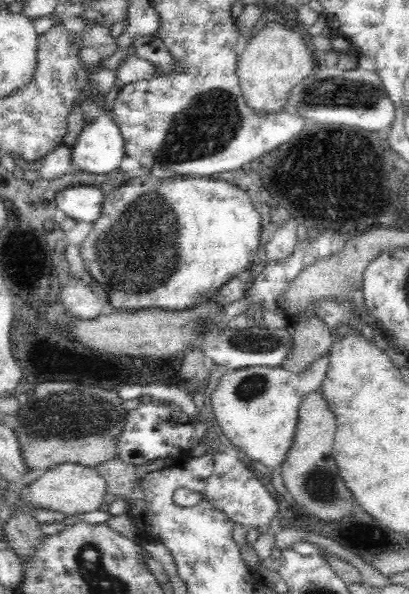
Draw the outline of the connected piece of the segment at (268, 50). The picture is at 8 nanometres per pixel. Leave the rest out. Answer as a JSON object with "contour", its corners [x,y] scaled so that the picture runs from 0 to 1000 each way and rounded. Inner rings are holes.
{"contour":[[[655,39],[609,71],[579,109],[587,157],[621,197],[680,194],[709,170],[714,150],[773,118],[768,86],[736,52],[707,51],[682,39]]]}

